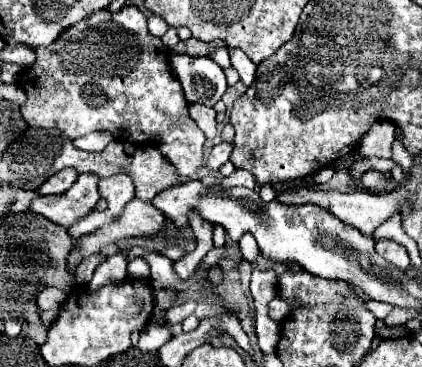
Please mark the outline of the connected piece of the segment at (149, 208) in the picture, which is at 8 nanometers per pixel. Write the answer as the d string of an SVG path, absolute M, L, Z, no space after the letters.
M132 199L126 203L126 209L118 221L100 229L98 233L82 237L84 257L98 253L108 243L118 243L120 239L154 237L164 227L166 227L166 219L152 203L146 203L142 199Z

